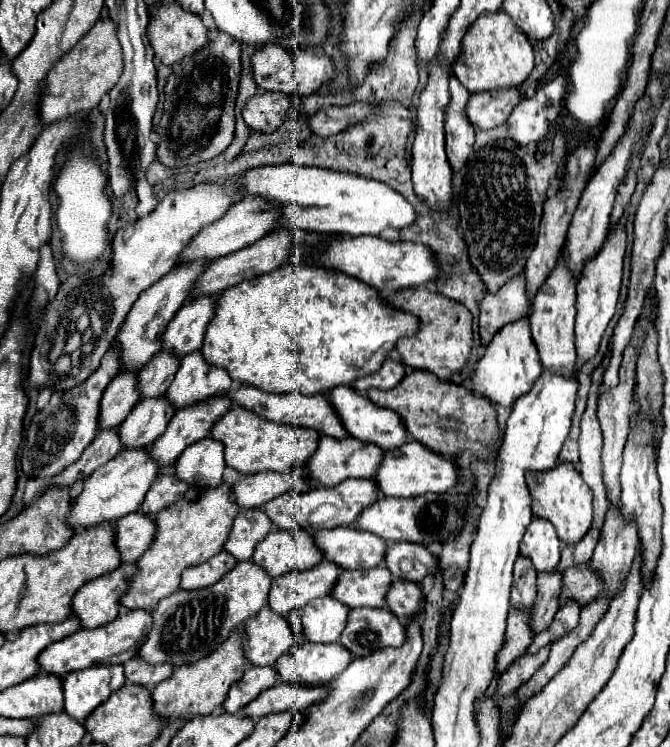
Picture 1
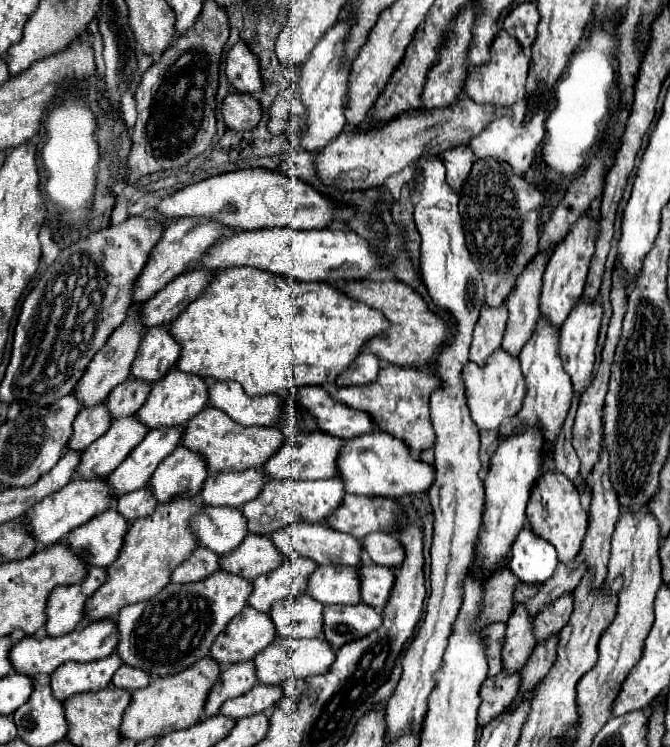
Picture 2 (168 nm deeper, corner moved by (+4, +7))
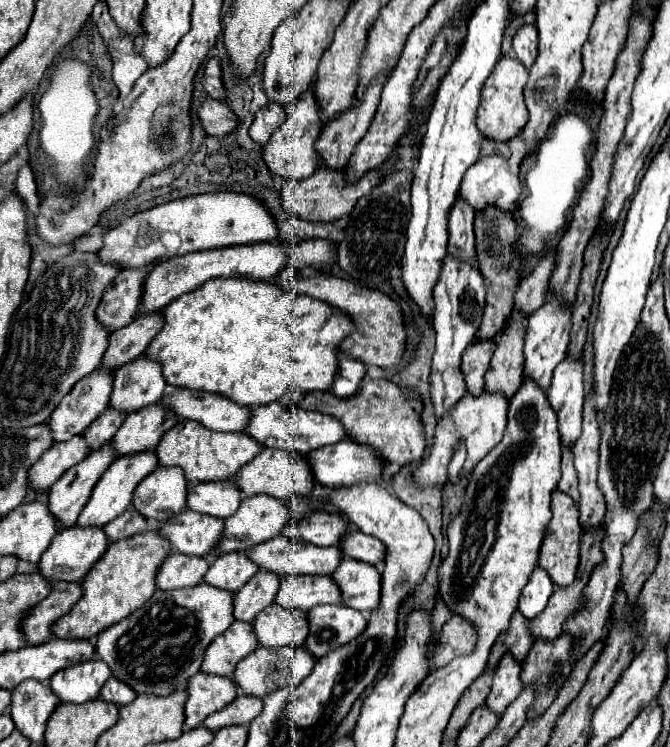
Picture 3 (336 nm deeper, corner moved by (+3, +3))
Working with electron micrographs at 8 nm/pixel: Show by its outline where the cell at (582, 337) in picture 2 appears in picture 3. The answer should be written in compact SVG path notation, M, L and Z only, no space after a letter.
M567 356L553 372L553 382L547 390L549 404L557 412L561 430L561 444L571 448L581 436L581 412L583 412L583 362Z

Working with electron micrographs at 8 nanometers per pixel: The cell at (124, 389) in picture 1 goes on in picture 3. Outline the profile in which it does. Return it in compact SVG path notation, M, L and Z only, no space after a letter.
M73 436L67 442L53 444L53 448L49 448L49 452L45 452L45 456L41 456L41 460L29 470L29 490L33 494L45 494L65 470L87 458L87 454L89 450L83 436Z

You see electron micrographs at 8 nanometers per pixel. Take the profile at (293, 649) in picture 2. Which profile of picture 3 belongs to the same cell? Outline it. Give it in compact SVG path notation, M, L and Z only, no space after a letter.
M295 646L257 648L235 666L235 672L231 678L243 694L263 698L279 688L297 686L301 680L305 680L305 676L313 670L313 666L315 666L315 658L309 656L309 652L305 648L295 648Z

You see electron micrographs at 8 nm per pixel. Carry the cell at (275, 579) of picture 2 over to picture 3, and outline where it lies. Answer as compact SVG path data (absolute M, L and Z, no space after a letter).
M259 570L239 592L233 596L233 616L241 622L251 622L263 608L267 608L279 588L277 574Z

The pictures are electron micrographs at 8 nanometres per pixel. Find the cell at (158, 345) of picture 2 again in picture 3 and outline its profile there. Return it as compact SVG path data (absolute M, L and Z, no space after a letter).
M141 356L115 372L109 406L125 414L137 412L159 402L165 386L159 362Z

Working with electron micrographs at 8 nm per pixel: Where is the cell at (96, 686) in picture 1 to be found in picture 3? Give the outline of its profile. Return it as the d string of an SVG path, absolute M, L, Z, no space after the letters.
M95 656L87 662L81 662L81 666L69 666L53 674L51 688L63 702L83 704L99 696L99 690L109 676L109 666Z

